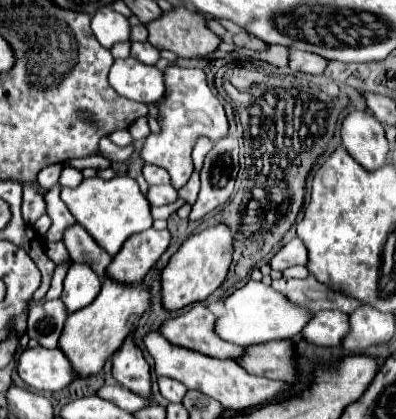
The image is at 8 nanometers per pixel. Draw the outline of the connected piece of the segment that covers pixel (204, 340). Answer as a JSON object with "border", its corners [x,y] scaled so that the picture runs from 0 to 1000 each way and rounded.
{"border":[[[487,726],[482,735],[467,735],[462,745],[447,745],[447,754],[422,759],[407,778],[402,792],[447,826],[508,840],[533,854],[563,854],[563,859],[588,859],[614,845],[614,835],[583,816],[558,811],[538,792],[543,754],[523,740],[523,730]]]}

